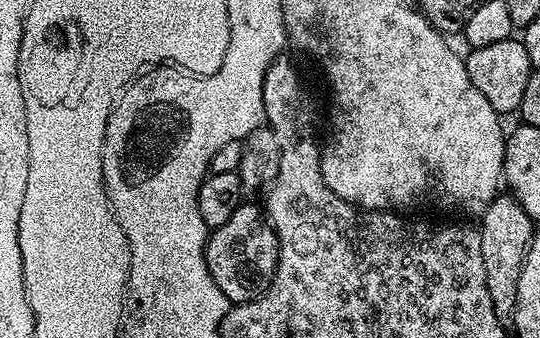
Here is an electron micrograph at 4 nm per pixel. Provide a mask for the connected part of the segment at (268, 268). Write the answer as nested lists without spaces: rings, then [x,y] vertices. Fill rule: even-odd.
[[[257,204],[239,205],[236,211],[232,211],[232,219],[228,219],[228,223],[213,230],[206,239],[206,262],[208,271],[212,275],[212,283],[216,283],[216,287],[220,287],[220,291],[224,291],[227,299],[235,305],[242,305],[254,297],[259,297],[262,290],[270,286],[270,281],[274,278],[274,272],[278,266],[278,237],[265,212],[254,205]]]

